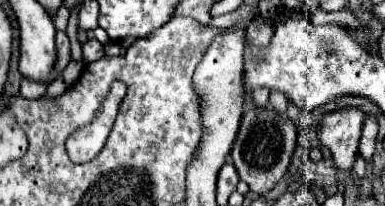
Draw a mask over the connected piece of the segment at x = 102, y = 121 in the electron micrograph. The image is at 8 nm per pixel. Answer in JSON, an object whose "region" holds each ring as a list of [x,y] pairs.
{"region":[[[115,81],[110,89],[110,95],[106,97],[100,113],[96,115],[96,121],[84,129],[78,129],[68,141],[66,151],[68,157],[74,163],[88,163],[92,161],[102,147],[106,145],[106,139],[112,131],[112,125],[118,115],[118,105],[127,93],[127,86],[122,81]]]}

